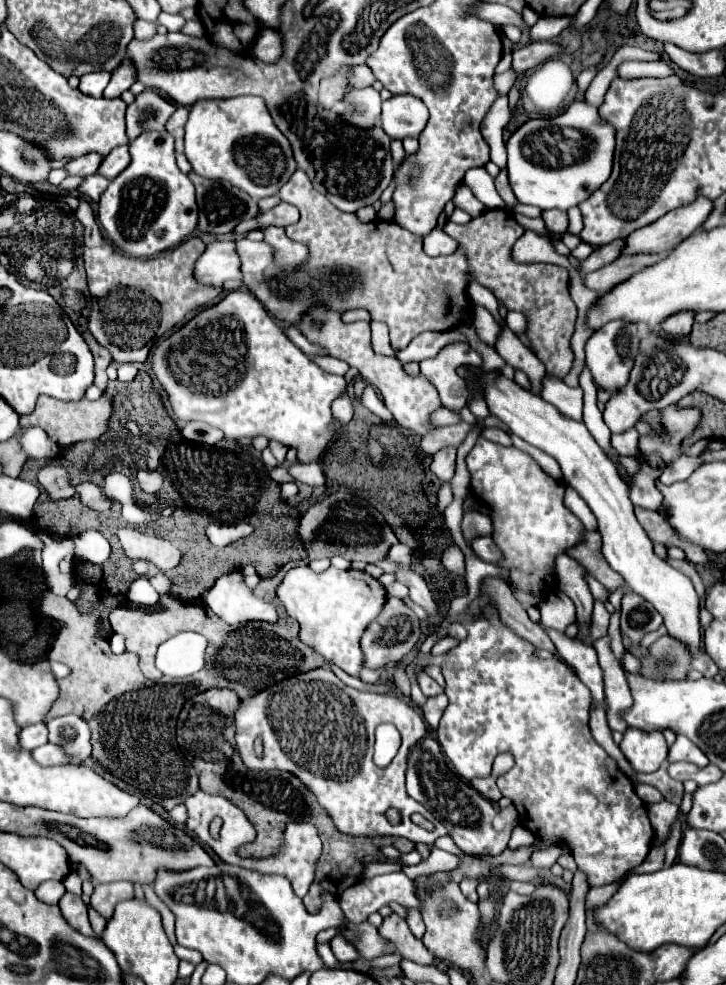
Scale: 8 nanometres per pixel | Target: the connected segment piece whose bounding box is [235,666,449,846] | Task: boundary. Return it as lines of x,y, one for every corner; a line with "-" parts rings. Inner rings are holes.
321,666
303,674
297,674
295,678
287,678
275,686
269,686
261,692
257,692
253,698
241,700
239,708
235,710
235,720
237,720
237,750
243,758
243,762
253,768
253,770
287,770
293,772
313,794
317,794
317,800
329,816
333,818
335,826
341,828
345,834
359,834
359,836
401,836
409,838
415,844
427,844
433,846
439,836
447,836
447,828
441,826
441,822
419,802
415,802
407,792
405,792
405,772
407,772
407,756
409,756
409,746
415,746
427,730
423,730
425,722
423,718
403,700
393,698
393,696
381,696
381,694
371,694
371,692
359,692
355,688
345,686
331,670
329,666
-
391,722
395,728
401,732
401,748
399,754
393,758
393,762
387,768
379,768
373,762
373,742
375,742
375,726
-
255,740
263,742
263,756
257,756
255,752
-
387,808
397,808
401,810
401,824
391,826
385,818
-
411,814
423,814
425,818
435,824
433,832
427,832
413,824

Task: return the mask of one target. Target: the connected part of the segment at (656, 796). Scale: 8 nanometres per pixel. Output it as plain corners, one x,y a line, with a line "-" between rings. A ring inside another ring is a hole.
637,784
637,786
635,786
635,792
637,792
637,796
639,796
643,802
647,802
647,804
653,804
653,802
661,802
661,800
663,800
661,792
659,792
655,786
649,786
649,784

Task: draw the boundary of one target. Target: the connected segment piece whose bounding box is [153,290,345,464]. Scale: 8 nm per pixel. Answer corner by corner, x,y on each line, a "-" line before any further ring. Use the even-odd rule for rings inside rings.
235,290
235,292
227,292
227,296
219,302
219,304
215,304
215,306
211,306
211,308
207,308
207,310
203,310
203,312
199,312
191,322
187,322
183,328
179,328
177,332
173,332
169,338
165,338
161,344
157,344
155,348
153,348
153,372
155,372
155,376
157,376
157,380
159,380
159,384
165,388
165,392
167,392
167,396
169,396
169,404
171,404
171,410
173,410
173,414
179,418
179,420
183,420
183,422
189,422
189,420
199,420
199,422
205,422
205,424
209,424
209,426
215,426
215,428
219,428
219,430
223,430
223,434
225,434
225,438
231,438
231,440
239,440
239,438
255,438
255,436
259,436
259,434
263,434
263,436
267,436
269,440
277,440
277,442
281,442
281,444
287,444
287,446
295,446
299,452
297,452
297,460
299,462
303,462
303,464
309,464
309,462
317,462
319,460
319,456
321,456
321,452
327,448
327,444
333,440
333,436
335,436
335,432
331,430
331,424
333,424
333,414
331,414
331,402
335,400
335,398
339,398
341,396
341,392
345,390
345,378
343,376
335,376
335,374
329,374
329,372
325,372
323,368
319,368
307,354
303,354
285,334
283,334
283,330
281,330
281,326
269,316
269,312
265,312
263,310
263,306
261,306
261,302
257,302
257,298
253,298
253,294
251,292
247,292
247,290

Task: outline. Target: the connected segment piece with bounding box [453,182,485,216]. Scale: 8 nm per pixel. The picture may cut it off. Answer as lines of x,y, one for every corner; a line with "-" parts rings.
463,182
457,186
455,196
453,196
453,202
455,202
455,206
463,208
471,216
479,216
479,214
485,212
485,206
475,198
475,194
471,192
471,188
467,184
463,184

